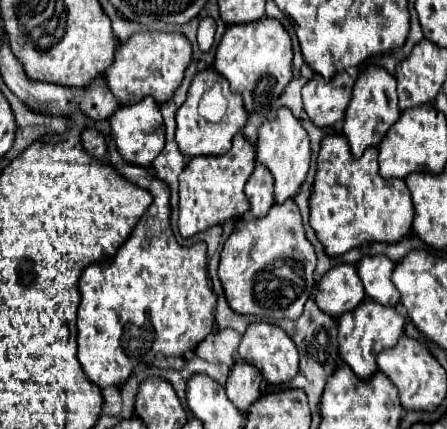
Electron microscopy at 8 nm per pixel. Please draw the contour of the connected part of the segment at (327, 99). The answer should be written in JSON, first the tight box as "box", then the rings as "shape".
{"box":[302,73,354,127],"shape":[[[348,73],[326,81],[322,75],[314,75],[302,89],[304,111],[316,127],[330,127],[342,121],[346,105],[350,103],[354,79]]]}

